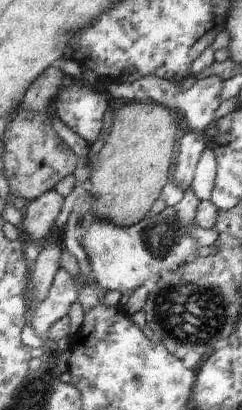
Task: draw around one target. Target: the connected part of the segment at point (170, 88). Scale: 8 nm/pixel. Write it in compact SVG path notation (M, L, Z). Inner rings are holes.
M209 75L195 82L188 89L181 90L177 83L171 83L167 80L147 76L132 81L131 83L111 83L108 91L109 97L123 98L127 101L145 102L152 101L156 104L162 104L166 108L177 109L183 117L185 117L185 125L192 129L193 132L204 133L204 131L215 123L213 113L219 107L222 99L219 98L219 90L221 89L221 82L223 80L216 75Z

